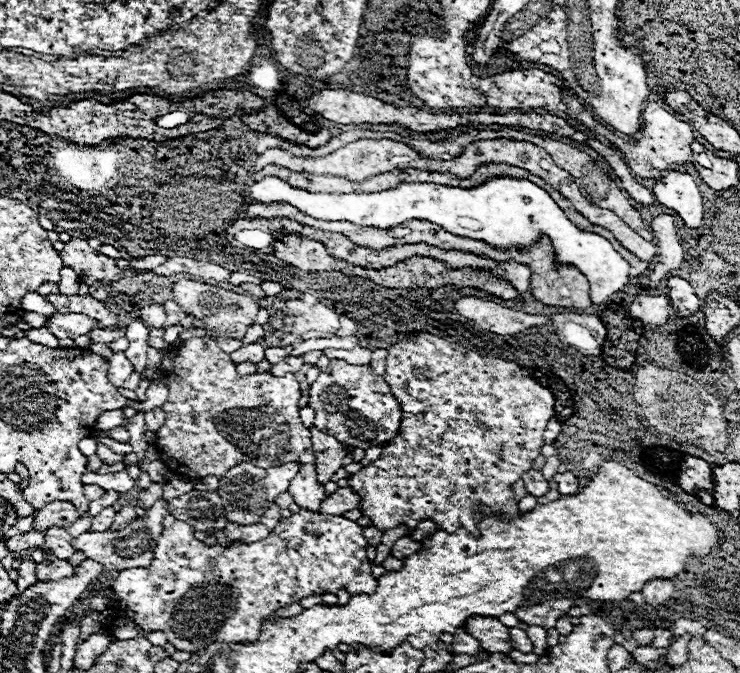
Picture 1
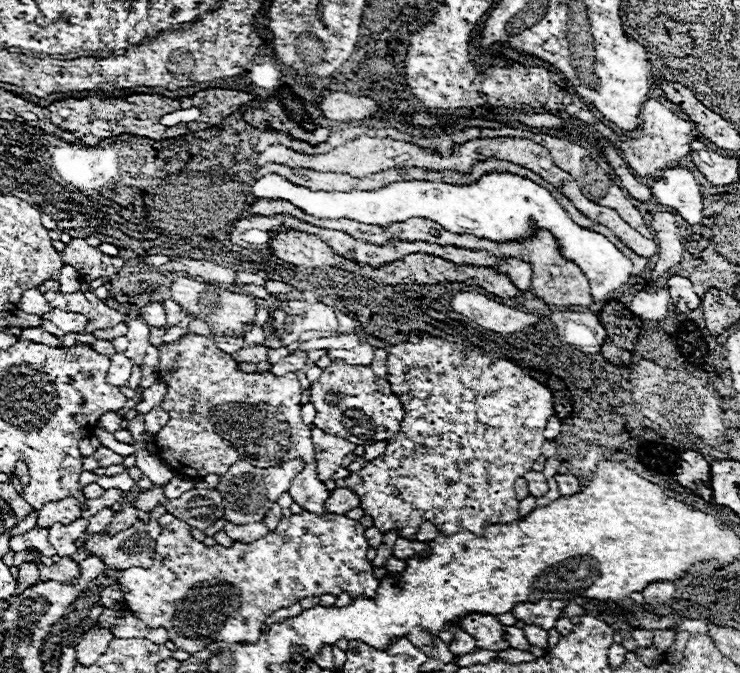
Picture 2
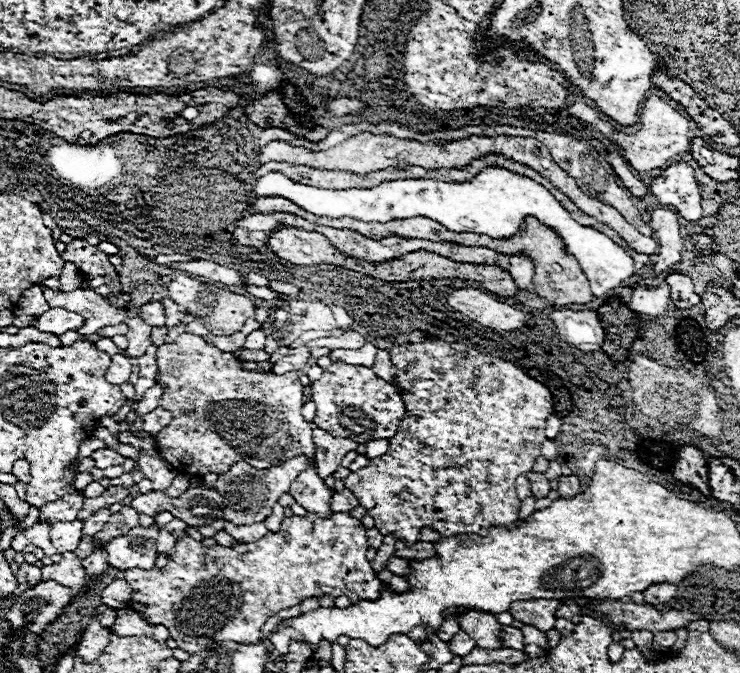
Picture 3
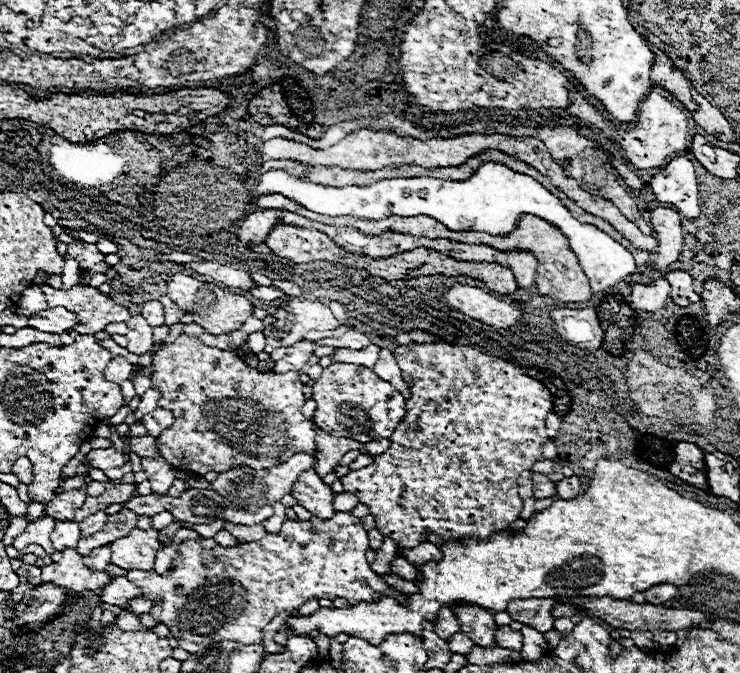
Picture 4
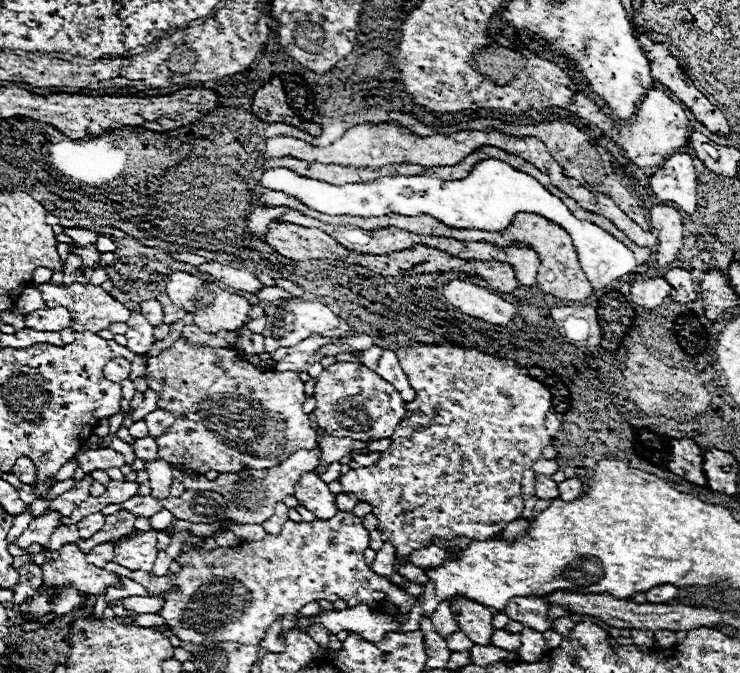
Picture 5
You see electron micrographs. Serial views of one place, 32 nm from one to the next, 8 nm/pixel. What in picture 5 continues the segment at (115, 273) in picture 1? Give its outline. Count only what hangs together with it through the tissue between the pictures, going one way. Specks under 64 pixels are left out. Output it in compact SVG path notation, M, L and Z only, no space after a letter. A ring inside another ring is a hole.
M88 244L88 246L70 246L70 252L76 252L80 258L82 258L82 264L84 266L88 266L88 268L92 268L92 270L96 270L96 268L104 268L104 266L100 266L98 264L98 258L100 258L100 252L96 250L96 246L92 246L92 244Z

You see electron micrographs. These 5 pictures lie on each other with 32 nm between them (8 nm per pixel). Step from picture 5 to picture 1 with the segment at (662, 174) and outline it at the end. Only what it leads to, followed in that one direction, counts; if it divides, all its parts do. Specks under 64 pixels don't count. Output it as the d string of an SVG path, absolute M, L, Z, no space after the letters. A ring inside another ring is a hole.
M670 170L656 182L652 194L658 204L672 208L688 228L698 228L702 224L702 196L688 172Z

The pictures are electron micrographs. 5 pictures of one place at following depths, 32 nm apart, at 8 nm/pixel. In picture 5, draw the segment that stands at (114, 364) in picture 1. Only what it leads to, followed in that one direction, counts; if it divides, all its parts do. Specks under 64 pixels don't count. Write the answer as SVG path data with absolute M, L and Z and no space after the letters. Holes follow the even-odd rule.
M112 358L108 360L108 364L104 366L104 376L108 376L108 380L116 380L116 382L122 382L126 380L130 374L130 362L126 358Z

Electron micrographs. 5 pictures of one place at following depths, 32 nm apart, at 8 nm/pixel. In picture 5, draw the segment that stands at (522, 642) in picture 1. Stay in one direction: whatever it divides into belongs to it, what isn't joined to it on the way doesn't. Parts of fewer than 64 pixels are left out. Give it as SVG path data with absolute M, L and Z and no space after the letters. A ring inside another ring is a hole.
M506 628L504 630L496 630L492 634L492 640L490 640L492 646L500 646L504 650L518 650L520 648L520 634L510 634Z

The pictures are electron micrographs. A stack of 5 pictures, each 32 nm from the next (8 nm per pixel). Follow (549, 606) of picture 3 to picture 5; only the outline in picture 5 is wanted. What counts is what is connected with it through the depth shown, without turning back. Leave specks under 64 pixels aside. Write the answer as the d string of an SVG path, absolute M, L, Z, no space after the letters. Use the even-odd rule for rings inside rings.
M534 596L528 598L512 598L508 600L508 604L500 610L500 614L506 614L510 620L522 622L526 628L534 628L538 632L546 632L550 630L550 620L546 616L548 610L548 602L538 600Z

